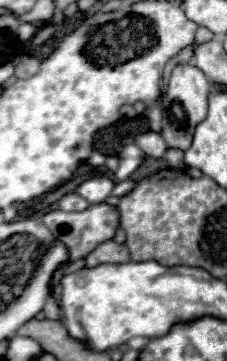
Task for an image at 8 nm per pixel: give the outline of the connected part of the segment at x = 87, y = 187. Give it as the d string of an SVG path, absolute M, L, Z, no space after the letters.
M95 176L95 178L89 178L83 184L79 184L77 194L83 196L91 204L99 204L99 202L105 202L105 198L111 194L113 186L115 184L107 176Z

